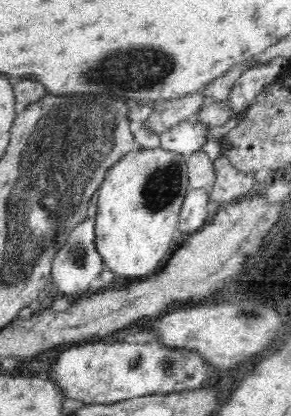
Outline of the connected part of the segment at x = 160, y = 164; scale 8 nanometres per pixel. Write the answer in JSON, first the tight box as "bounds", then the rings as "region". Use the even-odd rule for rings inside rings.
{"bounds":[94,147,187,278],"region":[[[160,147],[145,151],[136,149],[112,166],[97,188],[94,249],[102,259],[102,268],[110,270],[115,278],[153,274],[164,256],[170,254],[187,189],[184,157]]]}

